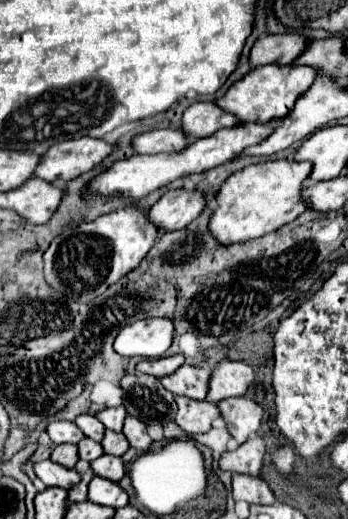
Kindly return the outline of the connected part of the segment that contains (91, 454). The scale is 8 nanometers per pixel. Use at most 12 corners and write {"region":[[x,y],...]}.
{"region":[[82,438],[80,460],[92,462],[104,454],[100,442]]}

